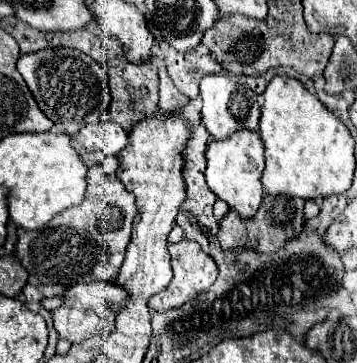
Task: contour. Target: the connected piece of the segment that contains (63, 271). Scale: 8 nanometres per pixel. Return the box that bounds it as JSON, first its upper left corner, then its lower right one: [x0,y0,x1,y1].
[16,165,134,289]

